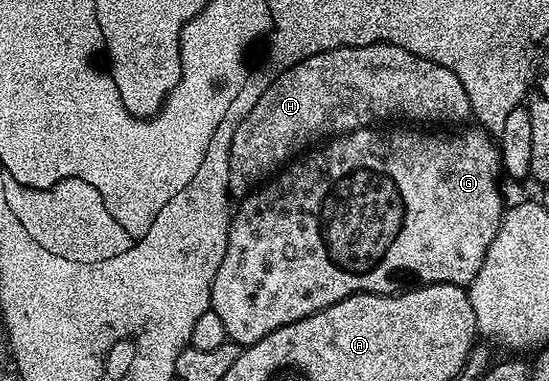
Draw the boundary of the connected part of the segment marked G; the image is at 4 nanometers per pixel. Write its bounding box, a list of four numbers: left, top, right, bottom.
[210,126,505,346]

